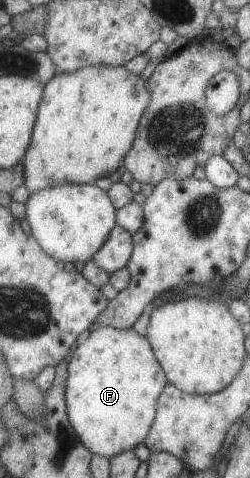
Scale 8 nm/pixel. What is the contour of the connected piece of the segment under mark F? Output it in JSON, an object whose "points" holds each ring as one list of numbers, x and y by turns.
{"points":[[99,327,74,346,67,358,64,399,66,414,75,437,92,453,108,459,134,450,144,442,155,417,156,399,167,381,148,341,131,328]]}

